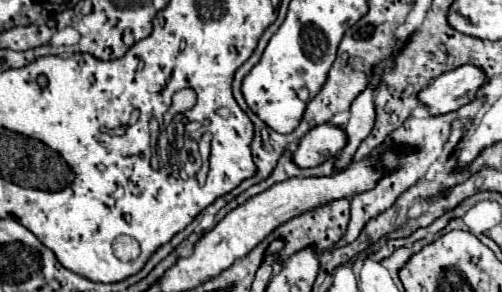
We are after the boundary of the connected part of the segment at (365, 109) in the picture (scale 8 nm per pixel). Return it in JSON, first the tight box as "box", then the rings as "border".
{"box":[335,85,375,171],"border":[[[367,85],[351,103],[351,119],[345,127],[347,133],[347,145],[343,147],[343,151],[339,153],[341,157],[335,159],[335,171],[339,171],[339,167],[347,167],[347,163],[353,161],[353,155],[357,151],[357,147],[361,145],[361,141],[371,133],[373,125],[375,125],[375,105],[373,105],[373,87]]]}

